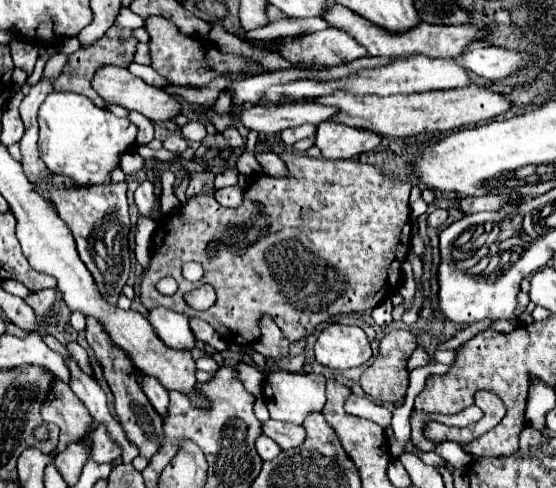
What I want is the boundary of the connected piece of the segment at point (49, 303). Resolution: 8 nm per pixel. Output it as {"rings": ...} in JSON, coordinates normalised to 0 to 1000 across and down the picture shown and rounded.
{"rings":[[[83,592],[83,596],[68,596],[68,600],[58,600],[54,609],[43,613],[58,633],[61,641],[79,654],[83,645],[94,641],[97,633],[97,621],[101,621],[101,592]]]}

